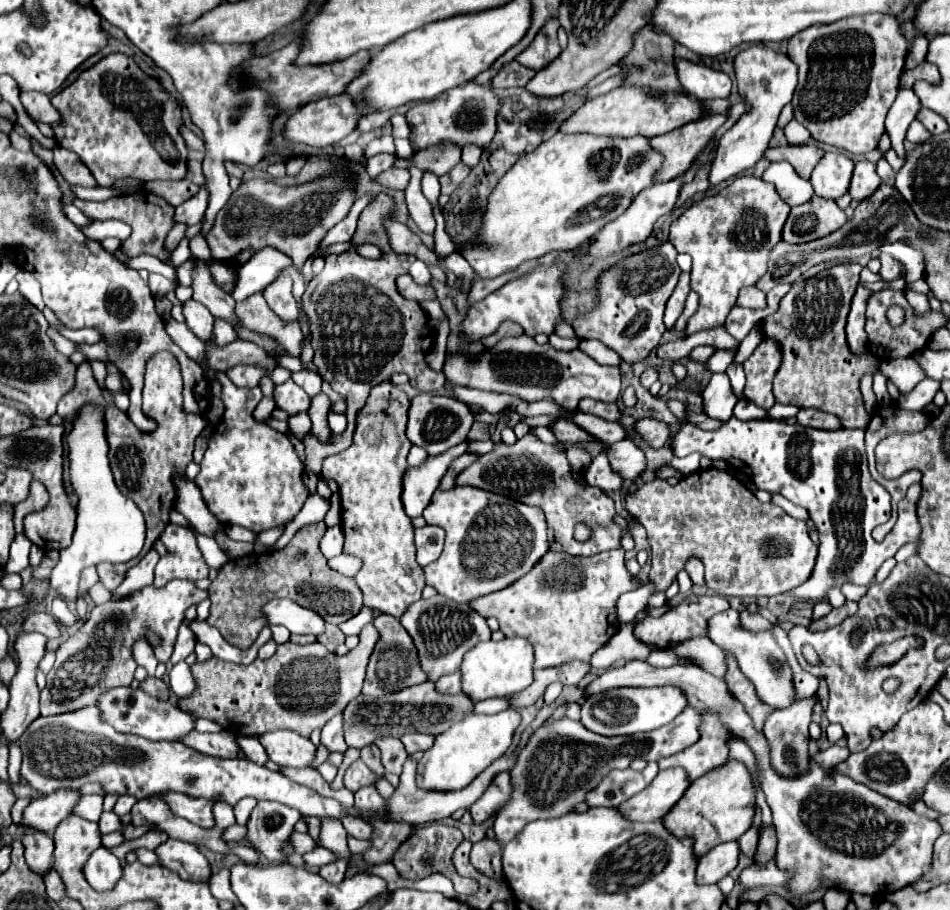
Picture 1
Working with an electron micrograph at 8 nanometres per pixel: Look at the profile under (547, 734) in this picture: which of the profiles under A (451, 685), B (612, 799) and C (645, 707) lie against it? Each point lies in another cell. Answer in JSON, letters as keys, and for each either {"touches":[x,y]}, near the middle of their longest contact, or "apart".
{"A":"apart","B":{"touches":[602,780]},"C":{"touches":[630,734]}}

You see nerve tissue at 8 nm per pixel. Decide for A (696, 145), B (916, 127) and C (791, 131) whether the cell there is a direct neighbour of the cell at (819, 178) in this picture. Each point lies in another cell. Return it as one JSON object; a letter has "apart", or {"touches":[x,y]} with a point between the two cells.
{"A":"apart","B":"apart","C":"apart"}

